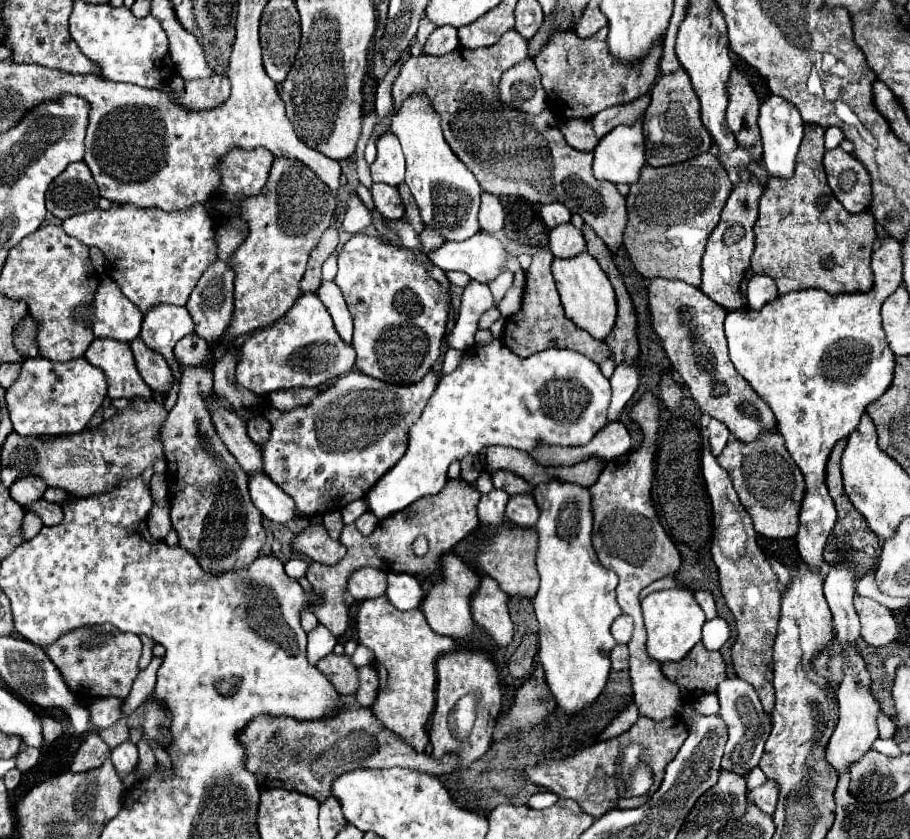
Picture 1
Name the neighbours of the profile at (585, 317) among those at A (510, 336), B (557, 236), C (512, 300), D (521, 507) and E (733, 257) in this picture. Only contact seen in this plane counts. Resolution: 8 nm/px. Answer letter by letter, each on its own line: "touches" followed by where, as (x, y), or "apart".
A: touches (563, 307)
B: touches (570, 257)
C: apart
D: apart
E: apart

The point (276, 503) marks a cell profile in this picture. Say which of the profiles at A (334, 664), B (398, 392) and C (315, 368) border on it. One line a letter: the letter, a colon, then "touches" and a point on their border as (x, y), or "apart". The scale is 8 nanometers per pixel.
A: apart
B: touches (282, 490)
C: apart

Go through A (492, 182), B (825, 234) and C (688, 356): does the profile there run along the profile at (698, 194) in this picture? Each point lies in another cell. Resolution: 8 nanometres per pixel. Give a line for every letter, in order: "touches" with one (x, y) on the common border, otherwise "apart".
A: touches (627, 221)
B: apart
C: touches (674, 279)

